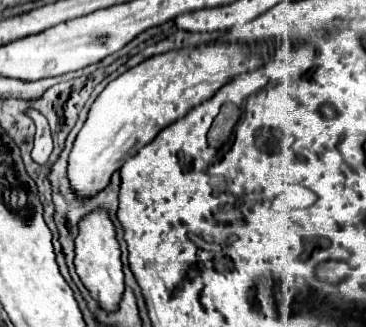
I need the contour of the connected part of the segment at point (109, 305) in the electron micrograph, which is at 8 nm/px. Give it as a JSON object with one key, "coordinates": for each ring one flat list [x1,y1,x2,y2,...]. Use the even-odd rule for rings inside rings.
{"coordinates":[[93,211,79,223,79,235,75,239,75,269,81,279,81,283,87,287,91,297,97,301,97,305,105,311,117,311,125,283,123,283,123,271,121,271,121,251,119,243,115,239,115,227,109,221,109,215,105,211]]}

